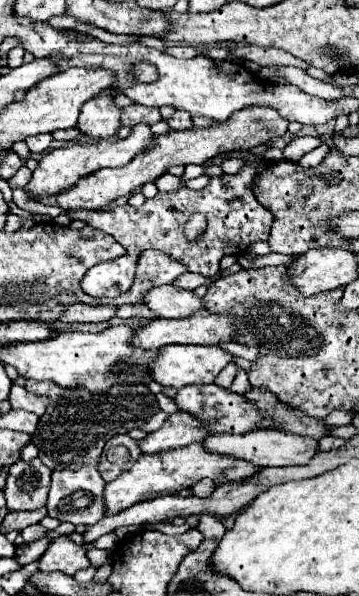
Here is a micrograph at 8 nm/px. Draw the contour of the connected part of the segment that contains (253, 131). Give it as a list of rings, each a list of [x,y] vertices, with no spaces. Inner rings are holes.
[[[247,107],[241,111],[235,111],[227,121],[223,123],[213,123],[211,127],[193,127],[185,131],[169,131],[165,135],[155,137],[155,145],[147,149],[147,153],[139,153],[139,157],[133,157],[127,165],[115,167],[115,169],[99,169],[97,173],[81,179],[75,187],[71,187],[65,193],[51,195],[39,199],[45,205],[57,205],[61,209],[103,209],[117,197],[133,193],[139,185],[147,181],[155,181],[159,175],[163,175],[169,167],[173,165],[189,165],[189,163],[205,163],[211,157],[219,153],[229,153],[229,151],[249,151],[257,145],[271,143],[279,137],[285,135],[289,121],[285,121],[275,109],[271,107]]]

